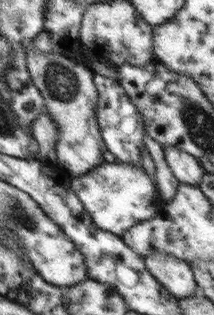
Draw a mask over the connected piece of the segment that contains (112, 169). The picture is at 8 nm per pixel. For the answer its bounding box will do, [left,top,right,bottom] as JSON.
[71,163,158,236]

